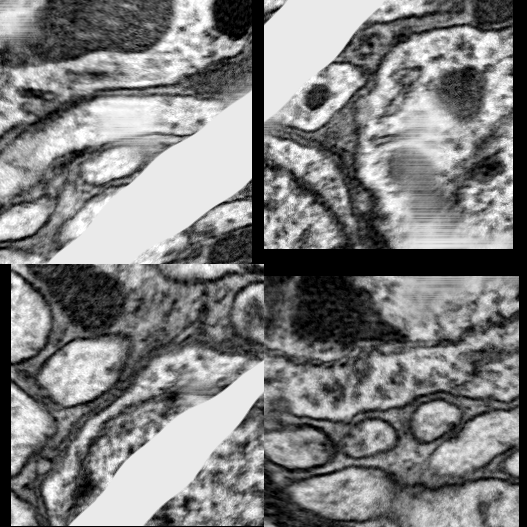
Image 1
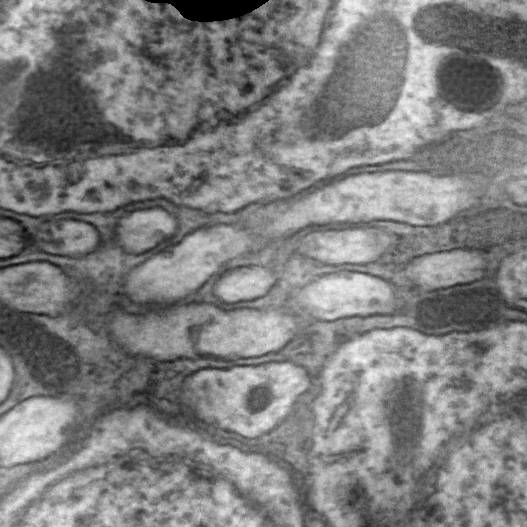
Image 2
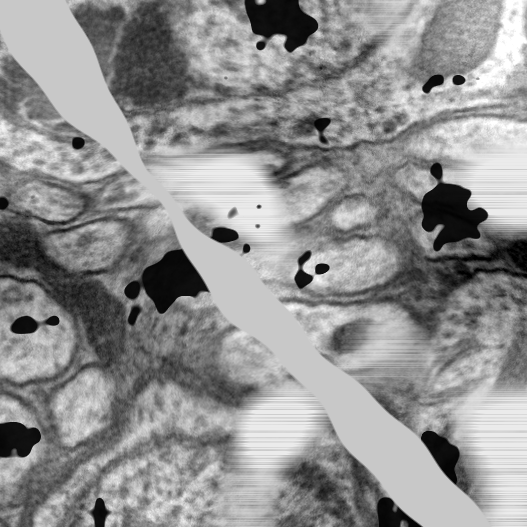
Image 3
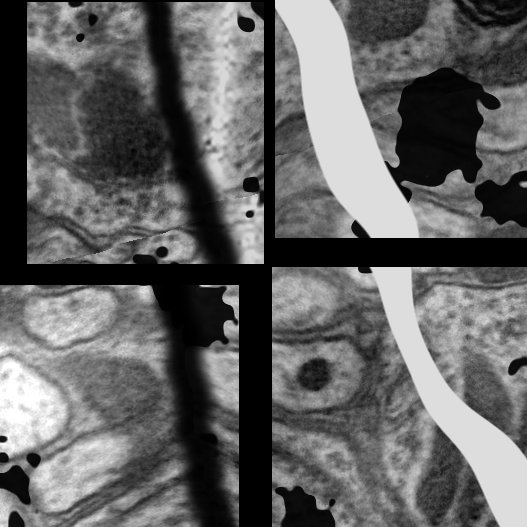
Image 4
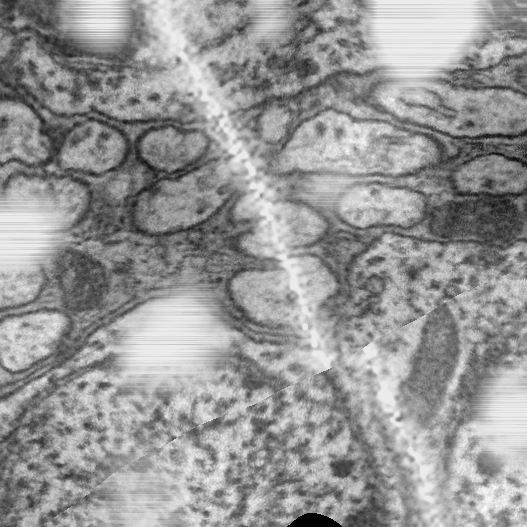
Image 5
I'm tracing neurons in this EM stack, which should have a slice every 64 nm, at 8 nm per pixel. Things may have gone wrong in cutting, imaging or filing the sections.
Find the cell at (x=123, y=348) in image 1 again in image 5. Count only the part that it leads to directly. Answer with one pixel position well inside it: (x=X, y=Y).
(x=24, y=340)

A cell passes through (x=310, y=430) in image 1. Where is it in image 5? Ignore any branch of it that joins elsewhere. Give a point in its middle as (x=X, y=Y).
(x=7, y=130)

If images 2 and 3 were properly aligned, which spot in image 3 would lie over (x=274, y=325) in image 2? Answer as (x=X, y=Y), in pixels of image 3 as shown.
(x=379, y=259)

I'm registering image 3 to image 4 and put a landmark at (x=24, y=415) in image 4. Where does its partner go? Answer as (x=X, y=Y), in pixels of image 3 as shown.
(x=47, y=336)

